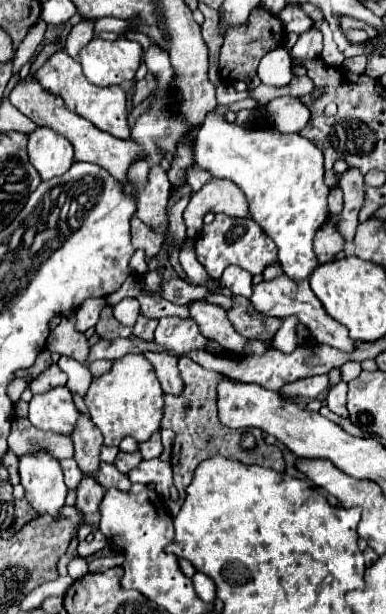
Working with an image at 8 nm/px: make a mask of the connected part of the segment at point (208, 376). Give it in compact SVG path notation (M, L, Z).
M180 358L178 370L180 370L180 378L184 382L184 390L178 396L164 394L164 418L160 422L162 428L170 428L170 430L176 432L176 438L174 438L174 444L172 444L170 464L172 464L172 470L174 470L174 486L178 490L178 500L170 502L170 510L168 510L170 516L178 514L178 510L180 510L184 498L186 498L186 488L192 482L194 470L198 468L198 464L216 456L216 454L238 460L242 464L258 464L262 468L276 468L278 472L284 472L286 462L284 462L282 450L278 446L266 444L260 430L254 432L258 448L250 454L250 452L242 450L240 444L238 444L240 436L244 432L228 430L228 426L220 426L220 418L216 414L216 382L220 382L220 378L226 378L226 376L216 374L212 370L204 370L200 364L190 362L190 358Z

